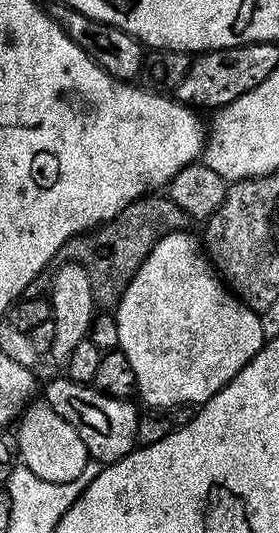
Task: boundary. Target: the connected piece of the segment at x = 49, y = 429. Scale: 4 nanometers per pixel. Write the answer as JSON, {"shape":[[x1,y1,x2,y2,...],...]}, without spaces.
{"shape":[[32,402,26,405,23,421,19,424,17,431,17,452,21,457,22,467,33,470,37,478,45,482,57,482,68,484,77,482,81,474,85,474,89,457,85,442,81,442,81,434,53,410,46,402]]}

